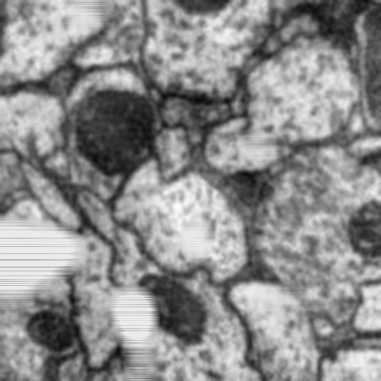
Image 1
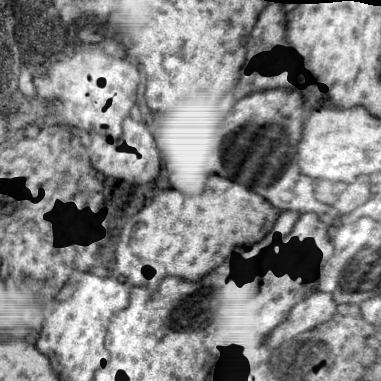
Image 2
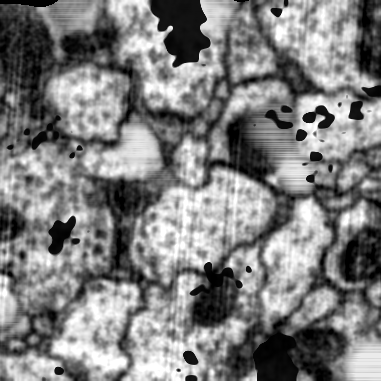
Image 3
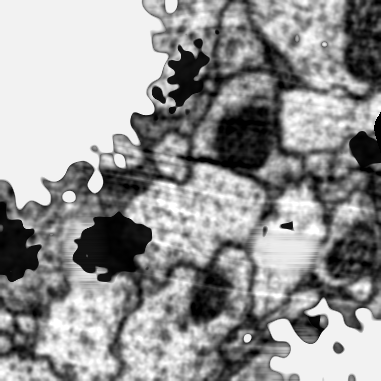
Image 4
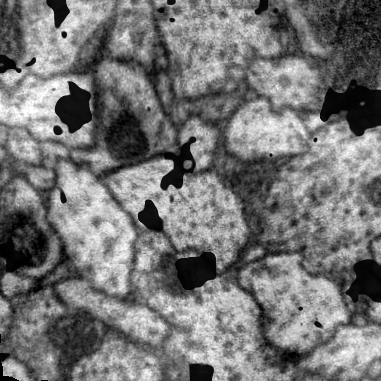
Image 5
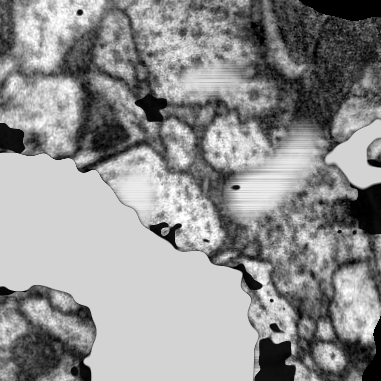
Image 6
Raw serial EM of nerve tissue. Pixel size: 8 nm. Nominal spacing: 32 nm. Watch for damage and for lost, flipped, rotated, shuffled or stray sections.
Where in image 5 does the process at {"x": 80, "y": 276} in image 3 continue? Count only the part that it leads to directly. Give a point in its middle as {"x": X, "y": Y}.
{"x": 339, "y": 197}

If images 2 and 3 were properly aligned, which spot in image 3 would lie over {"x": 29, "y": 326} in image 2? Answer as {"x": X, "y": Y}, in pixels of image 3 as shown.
{"x": 40, "y": 333}

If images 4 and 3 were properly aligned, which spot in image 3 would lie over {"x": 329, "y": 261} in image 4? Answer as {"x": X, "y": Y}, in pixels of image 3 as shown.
{"x": 339, "y": 264}

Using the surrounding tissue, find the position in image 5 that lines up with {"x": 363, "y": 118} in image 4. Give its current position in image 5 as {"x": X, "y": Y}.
{"x": 9, "y": 108}

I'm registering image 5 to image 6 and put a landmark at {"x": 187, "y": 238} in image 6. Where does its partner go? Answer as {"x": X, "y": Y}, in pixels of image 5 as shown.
{"x": 215, "y": 234}

